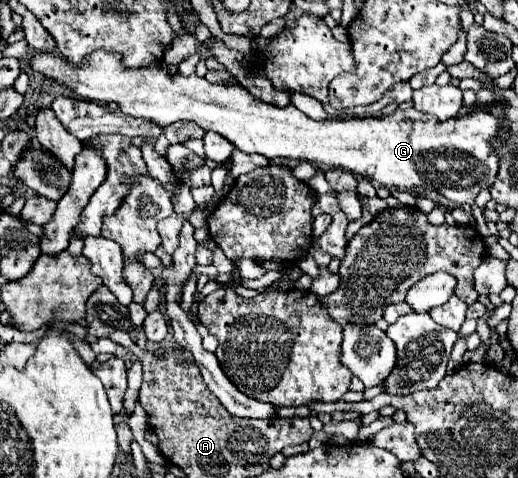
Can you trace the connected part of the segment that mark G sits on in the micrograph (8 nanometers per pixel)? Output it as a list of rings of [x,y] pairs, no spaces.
[[[107,50],[87,54],[81,64],[73,64],[55,52],[37,52],[29,58],[29,64],[35,72],[55,80],[81,100],[115,102],[125,114],[153,120],[159,126],[191,120],[203,130],[221,134],[235,148],[247,154],[261,154],[271,162],[305,160],[325,168],[345,168],[385,188],[431,188],[443,194],[451,204],[467,202],[475,206],[477,194],[495,182],[499,170],[499,158],[495,156],[491,138],[497,136],[501,124],[483,110],[447,122],[437,122],[437,118],[421,114],[415,108],[397,110],[389,116],[313,120],[291,104],[285,108],[267,104],[237,82],[209,84],[197,74],[169,74],[165,62],[127,68],[121,54]]]

